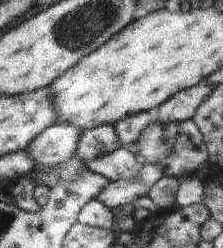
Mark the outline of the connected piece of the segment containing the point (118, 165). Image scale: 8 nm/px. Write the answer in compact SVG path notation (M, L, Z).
M119 147L111 153L84 162L91 172L101 174L109 182L134 180L140 174L142 165L140 157L133 155L126 147Z

